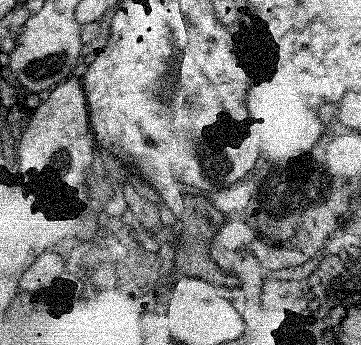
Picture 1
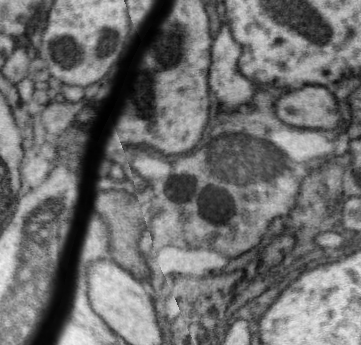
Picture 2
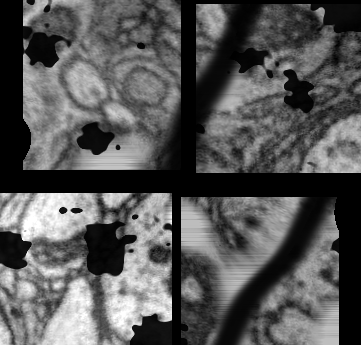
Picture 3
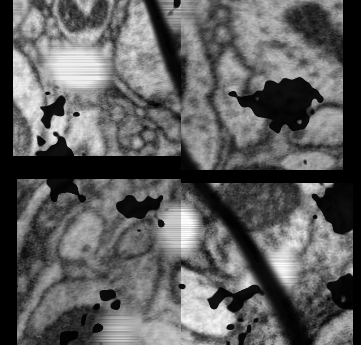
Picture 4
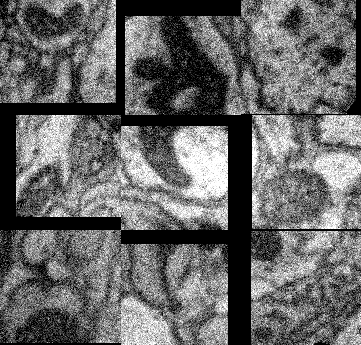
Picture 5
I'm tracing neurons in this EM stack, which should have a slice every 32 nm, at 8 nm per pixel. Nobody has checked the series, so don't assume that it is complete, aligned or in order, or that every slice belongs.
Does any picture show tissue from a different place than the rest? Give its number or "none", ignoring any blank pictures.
none

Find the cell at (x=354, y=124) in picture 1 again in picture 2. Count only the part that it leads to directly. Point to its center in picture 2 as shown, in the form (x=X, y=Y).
(x=314, y=107)

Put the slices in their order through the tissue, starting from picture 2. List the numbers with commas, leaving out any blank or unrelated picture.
2, 4, 5, 3, 1

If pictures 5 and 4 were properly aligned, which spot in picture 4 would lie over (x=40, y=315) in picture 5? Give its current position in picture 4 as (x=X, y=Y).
(x=74, y=313)

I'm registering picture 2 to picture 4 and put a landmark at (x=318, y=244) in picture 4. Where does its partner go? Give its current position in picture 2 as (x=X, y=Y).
(x=305, y=213)

